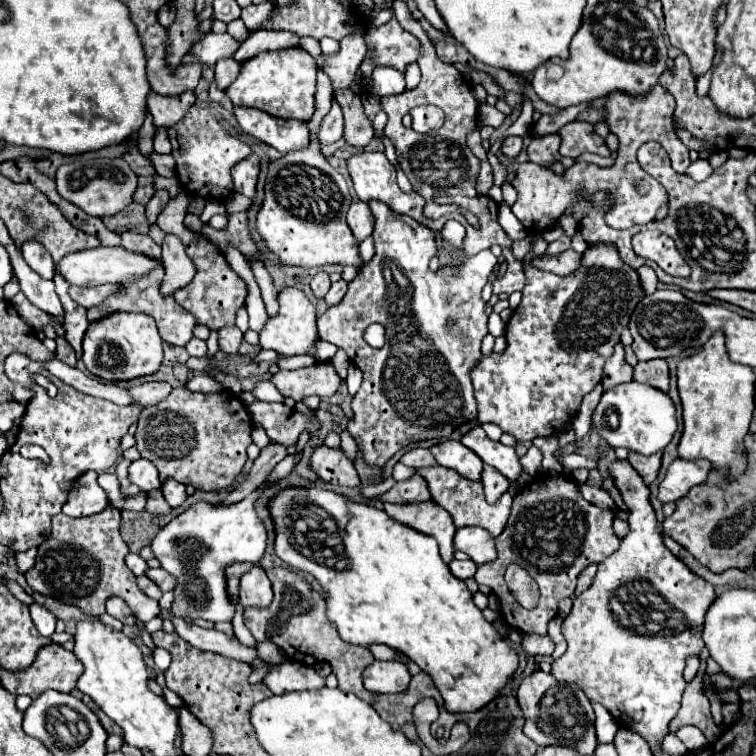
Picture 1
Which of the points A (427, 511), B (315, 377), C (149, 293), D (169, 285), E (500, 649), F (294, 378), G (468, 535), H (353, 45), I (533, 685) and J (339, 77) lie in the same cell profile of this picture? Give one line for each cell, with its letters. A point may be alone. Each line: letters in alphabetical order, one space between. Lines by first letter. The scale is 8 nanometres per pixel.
A
B F
C
D
E
G
H J
I

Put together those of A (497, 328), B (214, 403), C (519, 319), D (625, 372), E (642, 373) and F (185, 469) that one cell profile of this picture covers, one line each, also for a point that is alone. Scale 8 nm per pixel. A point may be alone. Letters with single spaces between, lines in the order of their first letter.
A
B F
C
D
E

